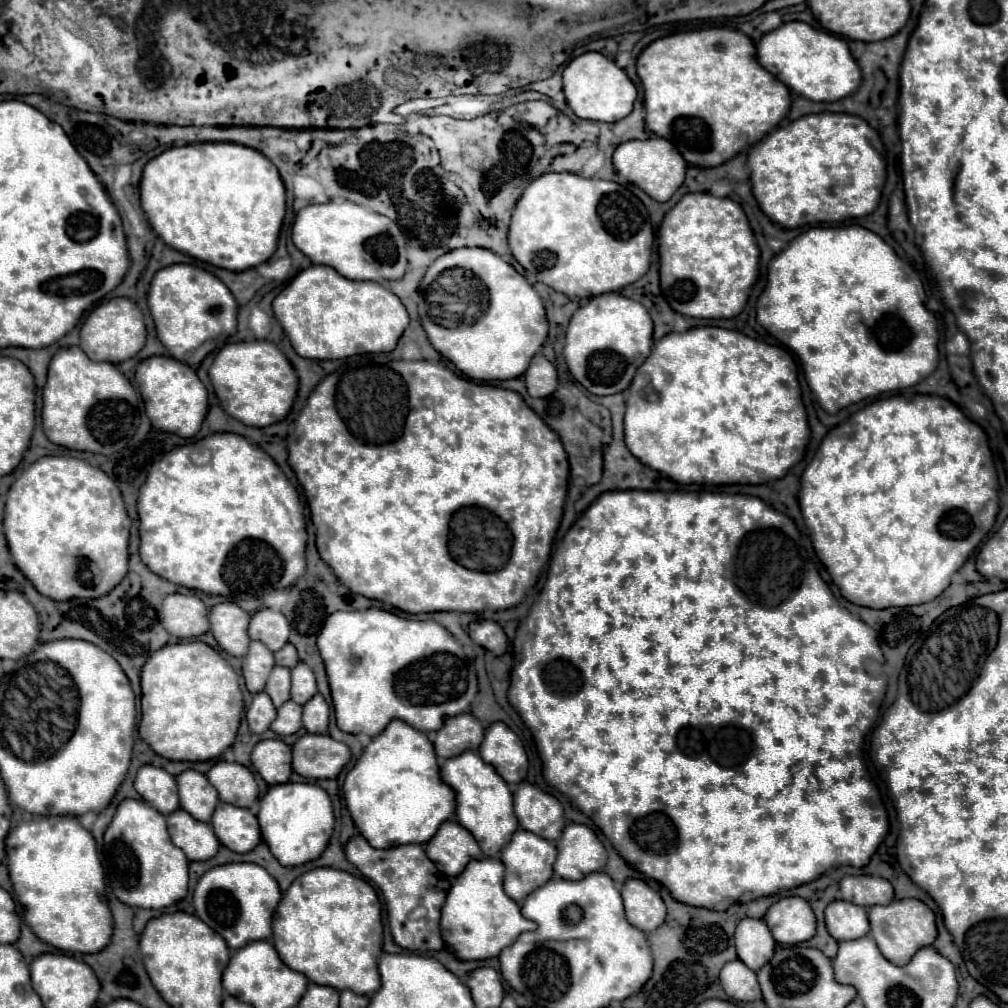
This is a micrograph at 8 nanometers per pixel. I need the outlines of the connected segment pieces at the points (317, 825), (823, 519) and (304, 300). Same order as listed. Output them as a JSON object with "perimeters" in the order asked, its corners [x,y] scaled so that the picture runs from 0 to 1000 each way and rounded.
{"perimeters":[[[[280,777],[268,781],[268,785],[258,793],[256,816],[260,832],[266,836],[270,848],[282,860],[292,860],[319,848],[331,822],[331,807],[327,791],[319,781],[312,777]]],[[[885,392],[875,394],[857,406],[849,408],[839,420],[829,422],[815,436],[808,455],[796,469],[796,485],[794,485],[794,505],[798,511],[798,519],[804,527],[806,541],[819,561],[825,576],[833,582],[837,594],[849,600],[857,600],[863,604],[879,604],[879,602],[901,602],[913,600],[929,594],[940,580],[942,572],[956,561],[956,557],[966,549],[978,529],[984,525],[988,509],[990,509],[990,489],[988,483],[988,465],[984,459],[984,449],[980,438],[972,422],[962,418],[944,398],[931,392]]],[[[310,263],[298,269],[270,301],[292,348],[306,356],[341,356],[357,350],[385,350],[407,320],[399,299],[371,279],[347,279],[333,267]]]]}

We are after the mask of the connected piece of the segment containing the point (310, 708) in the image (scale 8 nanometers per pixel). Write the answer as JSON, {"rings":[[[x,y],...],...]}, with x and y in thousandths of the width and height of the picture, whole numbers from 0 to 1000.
{"rings":[[[315,688],[312,689],[312,693],[308,693],[308,697],[302,699],[302,721],[308,727],[325,727],[325,715],[327,715],[327,701]]]}

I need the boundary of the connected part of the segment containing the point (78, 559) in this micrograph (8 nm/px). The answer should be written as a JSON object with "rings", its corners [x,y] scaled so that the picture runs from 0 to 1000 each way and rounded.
{"rings":[[[42,453],[36,459],[32,459],[26,467],[22,467],[22,471],[12,479],[12,483],[8,485],[6,491],[6,509],[4,509],[4,529],[8,535],[8,543],[12,549],[12,555],[16,559],[16,563],[24,568],[26,574],[30,574],[30,578],[46,592],[54,594],[54,596],[67,596],[73,592],[79,594],[97,594],[105,588],[109,588],[125,570],[127,566],[127,535],[129,535],[129,521],[131,515],[125,509],[123,497],[121,497],[121,489],[117,485],[117,481],[97,463],[91,463],[89,459],[81,457],[81,455],[73,455],[73,453]]]}

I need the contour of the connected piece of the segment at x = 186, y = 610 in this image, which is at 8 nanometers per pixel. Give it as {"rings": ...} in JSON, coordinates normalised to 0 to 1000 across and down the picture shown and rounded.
{"rings":[[[167,590],[161,600],[159,618],[179,634],[202,630],[206,626],[206,604],[194,590]]]}

